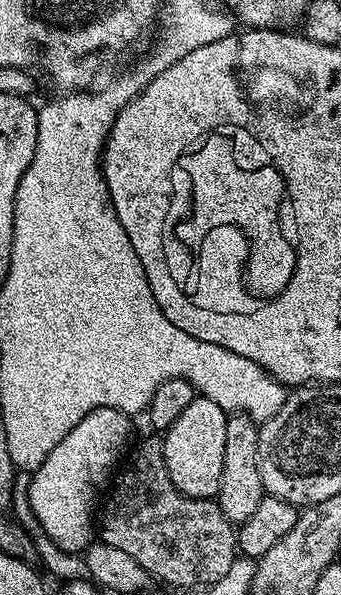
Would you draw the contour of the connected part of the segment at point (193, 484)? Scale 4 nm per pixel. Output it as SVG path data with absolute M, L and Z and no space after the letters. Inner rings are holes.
M200 395L194 396L191 407L187 407L187 411L183 411L183 415L179 415L179 419L175 419L175 423L171 423L171 427L163 433L161 450L171 483L175 483L177 490L188 497L216 498L219 479L223 479L223 447L227 447L227 415L219 403Z

